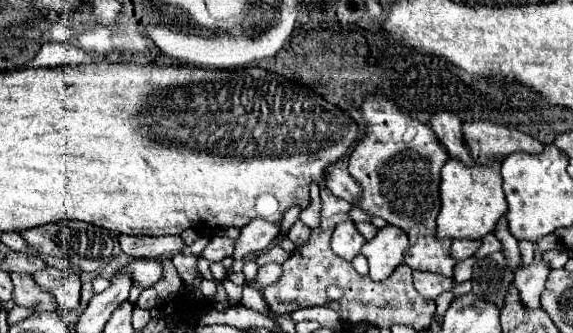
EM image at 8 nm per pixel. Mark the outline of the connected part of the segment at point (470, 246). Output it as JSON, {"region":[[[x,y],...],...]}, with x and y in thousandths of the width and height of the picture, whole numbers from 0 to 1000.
{"region":[[[806,718],[806,724],[792,724],[789,730],[789,772],[796,778],[796,784],[810,784],[810,778],[817,778],[817,772],[824,772],[834,748],[838,748],[838,736],[841,736],[841,724],[820,724],[820,718]]]}

